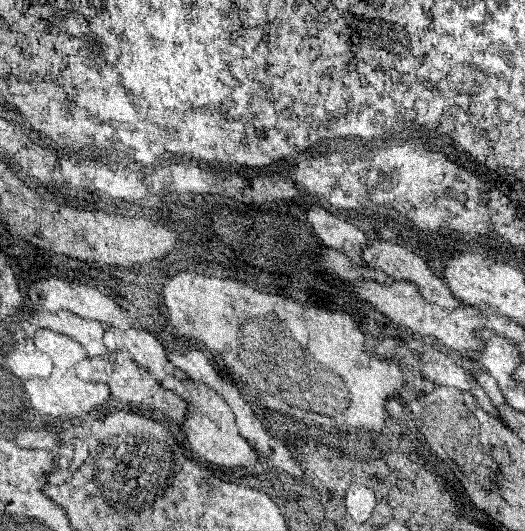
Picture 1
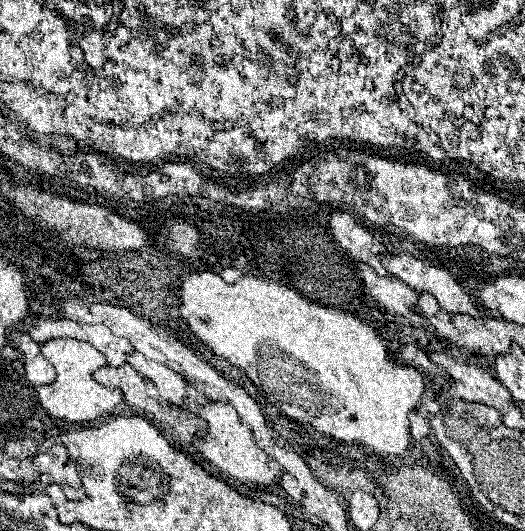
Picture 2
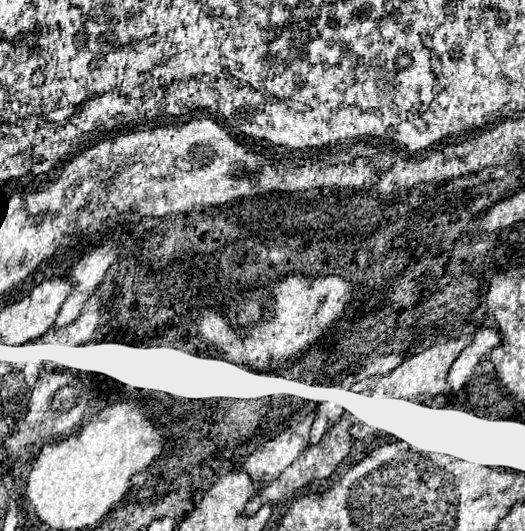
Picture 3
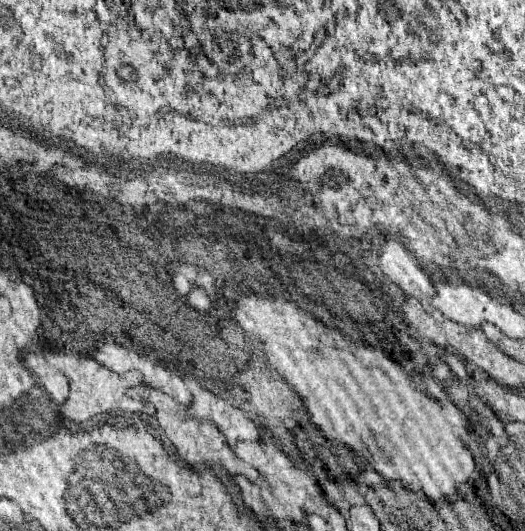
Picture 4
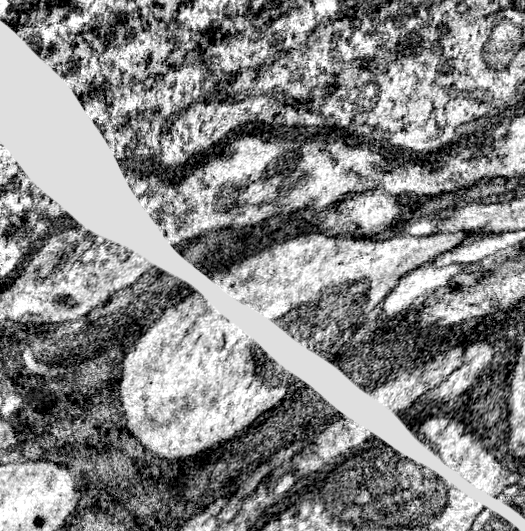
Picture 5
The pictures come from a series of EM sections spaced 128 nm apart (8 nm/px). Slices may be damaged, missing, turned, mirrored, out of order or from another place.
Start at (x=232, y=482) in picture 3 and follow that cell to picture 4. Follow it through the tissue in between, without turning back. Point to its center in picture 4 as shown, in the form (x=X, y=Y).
(x=284, y=490)

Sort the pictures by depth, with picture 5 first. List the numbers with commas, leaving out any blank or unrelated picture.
5, 3, 4, 2, 1

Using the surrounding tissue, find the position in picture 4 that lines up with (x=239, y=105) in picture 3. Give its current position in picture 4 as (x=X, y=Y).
(x=289, y=126)

